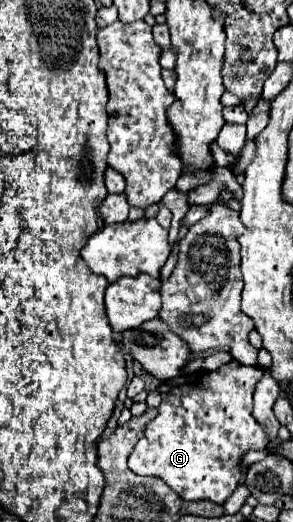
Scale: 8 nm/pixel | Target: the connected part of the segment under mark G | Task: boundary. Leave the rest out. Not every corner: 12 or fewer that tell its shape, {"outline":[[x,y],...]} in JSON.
{"outline":[[262,366],[158,384],[128,466],[184,500],[224,500],[268,438]]}

